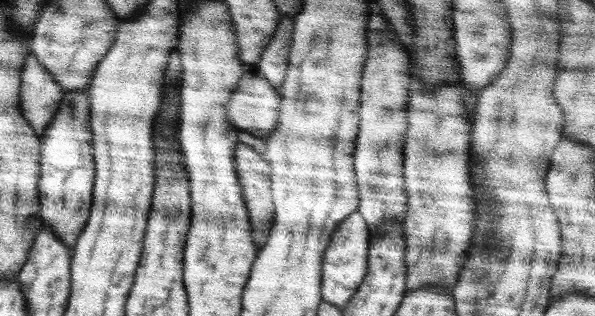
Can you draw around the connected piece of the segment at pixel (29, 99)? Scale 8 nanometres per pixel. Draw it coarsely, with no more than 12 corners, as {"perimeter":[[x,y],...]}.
{"perimeter":[[38,56],[23,71],[22,107],[44,137],[67,93]]}

